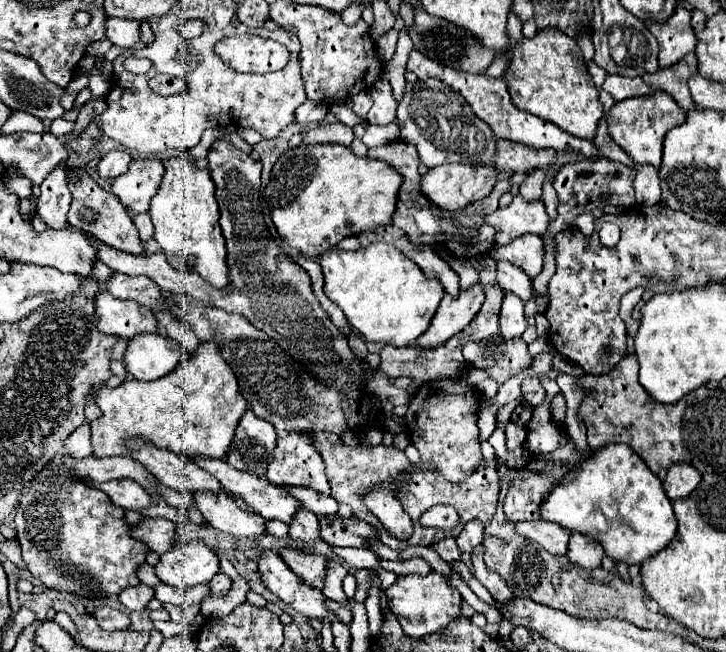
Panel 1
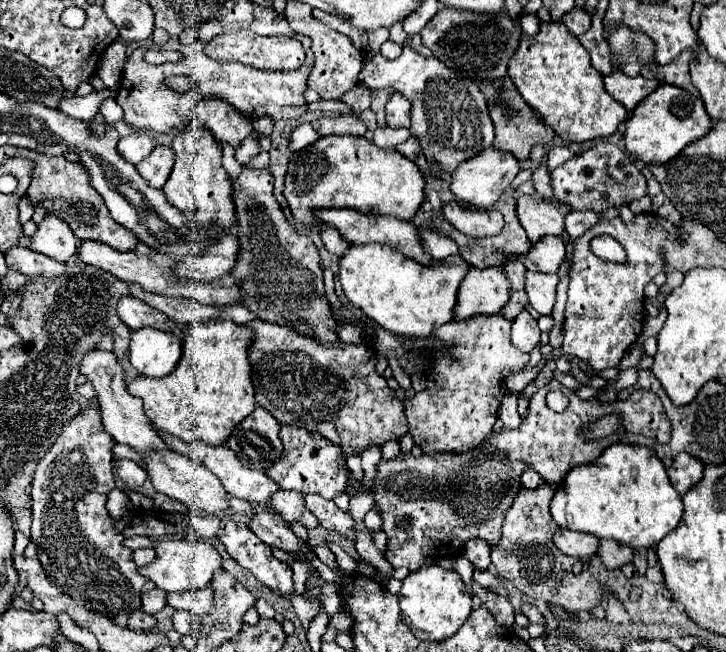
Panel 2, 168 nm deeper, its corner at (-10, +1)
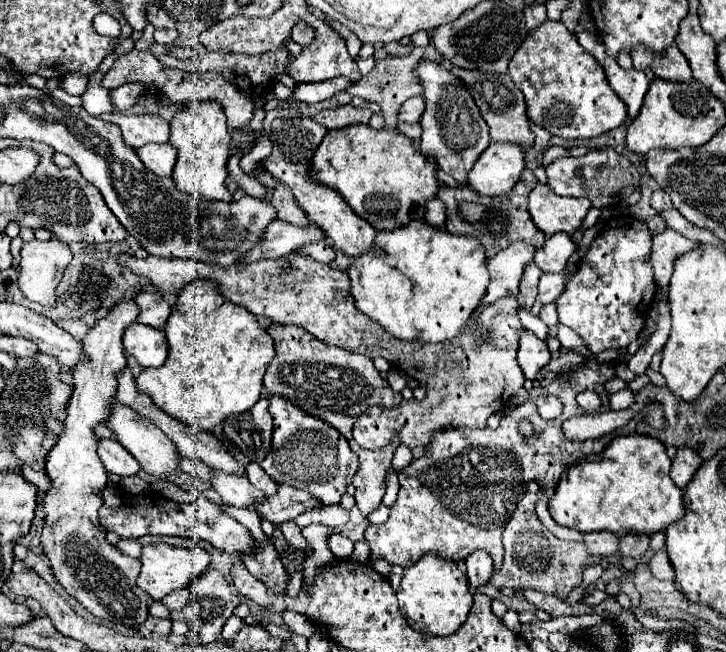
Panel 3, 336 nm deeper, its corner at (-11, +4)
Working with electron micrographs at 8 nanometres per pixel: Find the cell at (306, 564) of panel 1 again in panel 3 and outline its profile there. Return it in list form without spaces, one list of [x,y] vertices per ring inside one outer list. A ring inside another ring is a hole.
[[[214,471],[212,475],[212,487],[220,493],[224,503],[252,509],[254,501],[260,501],[264,493],[256,489],[248,477],[236,477],[236,473],[220,473]]]

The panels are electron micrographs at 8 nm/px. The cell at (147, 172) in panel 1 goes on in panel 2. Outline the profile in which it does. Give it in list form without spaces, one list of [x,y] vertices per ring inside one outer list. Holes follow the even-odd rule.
[[[157,146],[143,162],[137,164],[137,172],[147,180],[151,188],[163,188],[173,168],[173,150],[169,146]]]

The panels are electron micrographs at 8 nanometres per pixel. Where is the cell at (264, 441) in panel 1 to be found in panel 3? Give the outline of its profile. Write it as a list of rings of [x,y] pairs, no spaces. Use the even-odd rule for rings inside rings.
[[[262,397],[248,413],[238,413],[238,417],[228,417],[212,429],[212,435],[222,441],[222,445],[240,461],[248,465],[252,461],[260,463],[272,443],[272,417],[268,413],[268,399]]]

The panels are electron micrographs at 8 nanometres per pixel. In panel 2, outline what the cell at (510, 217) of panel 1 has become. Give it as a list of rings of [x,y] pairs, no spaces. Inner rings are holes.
[[[533,194],[517,200],[517,218],[533,244],[549,234],[561,236],[565,230],[563,220],[567,210],[569,206],[561,204],[557,198],[541,200],[537,194]]]

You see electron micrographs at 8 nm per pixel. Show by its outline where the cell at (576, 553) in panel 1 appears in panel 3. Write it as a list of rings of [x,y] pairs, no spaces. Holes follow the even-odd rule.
[[[622,537],[620,539],[620,553],[624,557],[634,557],[634,559],[640,559],[650,547],[650,537]]]

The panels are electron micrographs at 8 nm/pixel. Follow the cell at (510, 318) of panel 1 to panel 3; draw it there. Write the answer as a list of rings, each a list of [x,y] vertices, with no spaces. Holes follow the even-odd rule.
[[[532,331],[522,333],[520,335],[518,363],[520,363],[524,377],[534,381],[536,373],[550,363],[550,351],[546,347],[546,341],[540,341]]]

